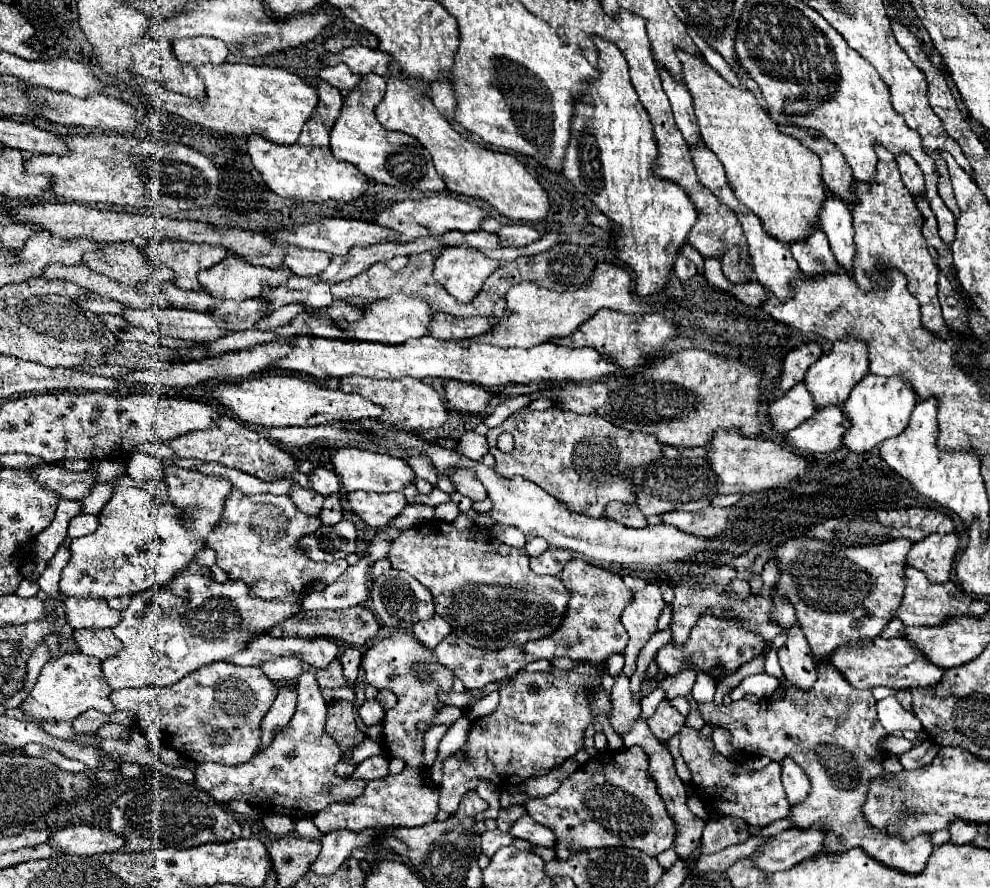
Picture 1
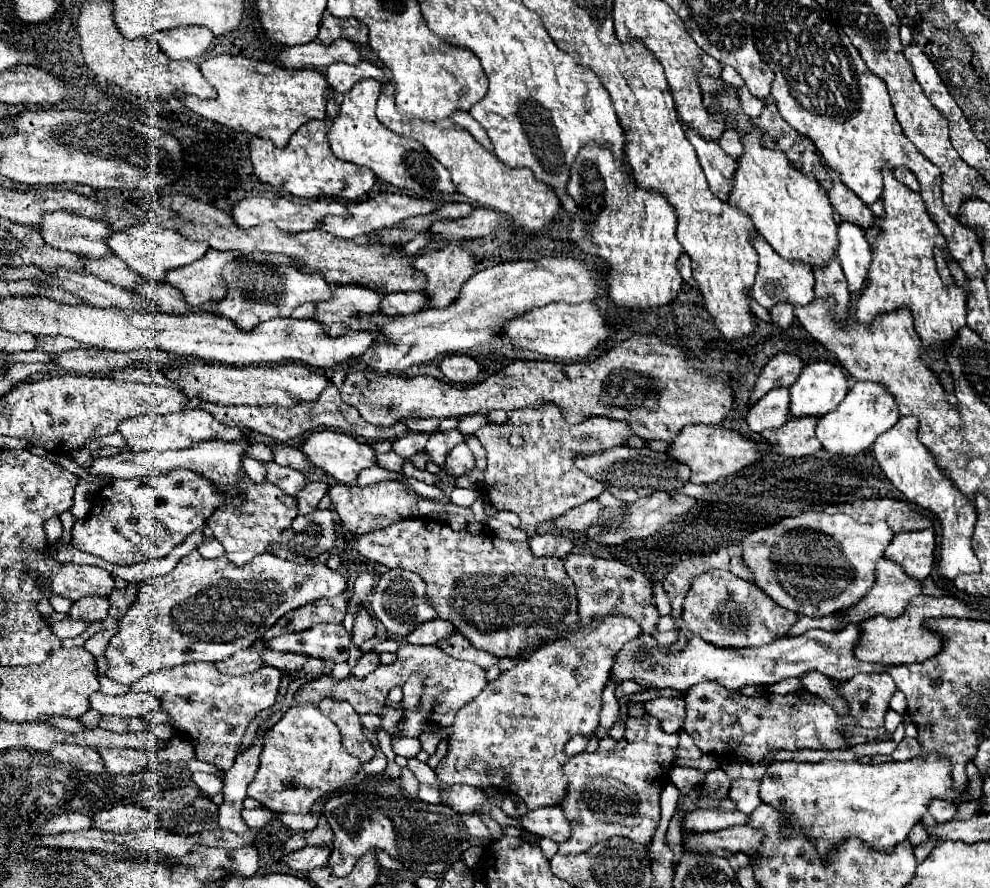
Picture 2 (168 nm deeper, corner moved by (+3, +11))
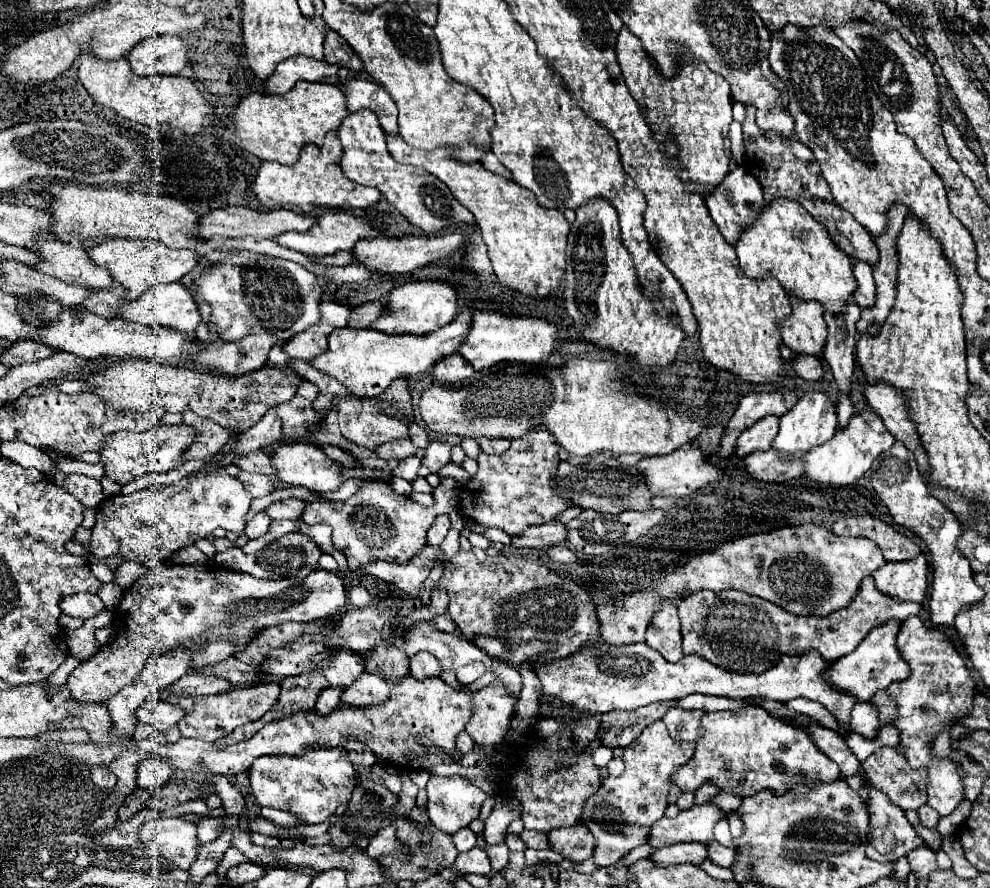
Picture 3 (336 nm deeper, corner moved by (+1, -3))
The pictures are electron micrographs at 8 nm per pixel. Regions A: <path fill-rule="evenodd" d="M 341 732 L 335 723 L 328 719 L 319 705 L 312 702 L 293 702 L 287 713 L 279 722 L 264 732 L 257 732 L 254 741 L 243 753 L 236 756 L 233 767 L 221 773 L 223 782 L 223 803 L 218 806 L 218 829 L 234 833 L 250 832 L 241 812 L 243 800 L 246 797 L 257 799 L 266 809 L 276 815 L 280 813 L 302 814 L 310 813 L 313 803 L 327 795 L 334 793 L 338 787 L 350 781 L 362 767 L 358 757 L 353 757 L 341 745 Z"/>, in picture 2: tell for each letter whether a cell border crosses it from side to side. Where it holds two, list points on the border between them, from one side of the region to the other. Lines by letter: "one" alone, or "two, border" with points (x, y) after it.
A: two, border (265, 731), (258, 755), (257, 768), (247, 785), (248, 796)

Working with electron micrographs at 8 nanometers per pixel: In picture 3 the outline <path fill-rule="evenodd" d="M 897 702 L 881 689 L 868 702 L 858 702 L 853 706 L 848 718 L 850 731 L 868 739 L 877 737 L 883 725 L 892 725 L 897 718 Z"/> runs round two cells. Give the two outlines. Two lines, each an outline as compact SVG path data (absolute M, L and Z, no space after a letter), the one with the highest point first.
M881 689L872 695L872 699L868 700L869 705L873 706L878 714L880 728L883 725L892 725L897 718L898 706L897 702L889 696L887 690Z
M858 702L851 710L848 727L850 731L868 739L877 737L880 724L876 710L868 702Z

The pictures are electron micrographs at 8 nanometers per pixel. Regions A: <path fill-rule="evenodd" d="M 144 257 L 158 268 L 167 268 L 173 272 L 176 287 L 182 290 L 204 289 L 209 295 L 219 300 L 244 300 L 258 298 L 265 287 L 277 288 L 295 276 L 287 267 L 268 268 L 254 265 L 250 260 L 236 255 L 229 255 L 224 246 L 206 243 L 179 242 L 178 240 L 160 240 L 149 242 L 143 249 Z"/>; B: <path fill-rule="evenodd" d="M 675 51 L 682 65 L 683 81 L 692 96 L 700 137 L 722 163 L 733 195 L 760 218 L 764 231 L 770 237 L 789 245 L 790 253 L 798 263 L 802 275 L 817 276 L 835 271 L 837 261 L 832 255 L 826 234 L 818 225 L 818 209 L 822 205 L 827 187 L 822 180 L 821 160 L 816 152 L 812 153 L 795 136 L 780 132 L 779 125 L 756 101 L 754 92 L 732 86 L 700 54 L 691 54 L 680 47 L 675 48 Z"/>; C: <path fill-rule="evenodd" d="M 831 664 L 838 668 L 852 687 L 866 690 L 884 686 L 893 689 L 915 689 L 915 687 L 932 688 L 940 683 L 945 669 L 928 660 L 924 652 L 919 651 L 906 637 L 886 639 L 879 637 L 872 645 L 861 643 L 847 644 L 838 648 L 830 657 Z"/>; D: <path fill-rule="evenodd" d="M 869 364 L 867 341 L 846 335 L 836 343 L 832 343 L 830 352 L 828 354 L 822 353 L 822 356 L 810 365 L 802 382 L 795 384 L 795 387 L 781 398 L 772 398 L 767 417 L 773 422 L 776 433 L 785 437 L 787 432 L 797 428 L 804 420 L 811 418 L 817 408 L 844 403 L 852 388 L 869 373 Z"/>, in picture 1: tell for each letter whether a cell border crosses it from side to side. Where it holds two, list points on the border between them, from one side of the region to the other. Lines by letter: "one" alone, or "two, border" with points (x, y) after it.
A: two, border (228, 255), (218, 263), (203, 269), (198, 274), (197, 279), (201, 288)
B: two, border (817, 225), (815, 224), (812, 227), (808, 235), (794, 240), (789, 245)
C: one
D: two, border (803, 380), (811, 394), (812, 402), (817, 407)

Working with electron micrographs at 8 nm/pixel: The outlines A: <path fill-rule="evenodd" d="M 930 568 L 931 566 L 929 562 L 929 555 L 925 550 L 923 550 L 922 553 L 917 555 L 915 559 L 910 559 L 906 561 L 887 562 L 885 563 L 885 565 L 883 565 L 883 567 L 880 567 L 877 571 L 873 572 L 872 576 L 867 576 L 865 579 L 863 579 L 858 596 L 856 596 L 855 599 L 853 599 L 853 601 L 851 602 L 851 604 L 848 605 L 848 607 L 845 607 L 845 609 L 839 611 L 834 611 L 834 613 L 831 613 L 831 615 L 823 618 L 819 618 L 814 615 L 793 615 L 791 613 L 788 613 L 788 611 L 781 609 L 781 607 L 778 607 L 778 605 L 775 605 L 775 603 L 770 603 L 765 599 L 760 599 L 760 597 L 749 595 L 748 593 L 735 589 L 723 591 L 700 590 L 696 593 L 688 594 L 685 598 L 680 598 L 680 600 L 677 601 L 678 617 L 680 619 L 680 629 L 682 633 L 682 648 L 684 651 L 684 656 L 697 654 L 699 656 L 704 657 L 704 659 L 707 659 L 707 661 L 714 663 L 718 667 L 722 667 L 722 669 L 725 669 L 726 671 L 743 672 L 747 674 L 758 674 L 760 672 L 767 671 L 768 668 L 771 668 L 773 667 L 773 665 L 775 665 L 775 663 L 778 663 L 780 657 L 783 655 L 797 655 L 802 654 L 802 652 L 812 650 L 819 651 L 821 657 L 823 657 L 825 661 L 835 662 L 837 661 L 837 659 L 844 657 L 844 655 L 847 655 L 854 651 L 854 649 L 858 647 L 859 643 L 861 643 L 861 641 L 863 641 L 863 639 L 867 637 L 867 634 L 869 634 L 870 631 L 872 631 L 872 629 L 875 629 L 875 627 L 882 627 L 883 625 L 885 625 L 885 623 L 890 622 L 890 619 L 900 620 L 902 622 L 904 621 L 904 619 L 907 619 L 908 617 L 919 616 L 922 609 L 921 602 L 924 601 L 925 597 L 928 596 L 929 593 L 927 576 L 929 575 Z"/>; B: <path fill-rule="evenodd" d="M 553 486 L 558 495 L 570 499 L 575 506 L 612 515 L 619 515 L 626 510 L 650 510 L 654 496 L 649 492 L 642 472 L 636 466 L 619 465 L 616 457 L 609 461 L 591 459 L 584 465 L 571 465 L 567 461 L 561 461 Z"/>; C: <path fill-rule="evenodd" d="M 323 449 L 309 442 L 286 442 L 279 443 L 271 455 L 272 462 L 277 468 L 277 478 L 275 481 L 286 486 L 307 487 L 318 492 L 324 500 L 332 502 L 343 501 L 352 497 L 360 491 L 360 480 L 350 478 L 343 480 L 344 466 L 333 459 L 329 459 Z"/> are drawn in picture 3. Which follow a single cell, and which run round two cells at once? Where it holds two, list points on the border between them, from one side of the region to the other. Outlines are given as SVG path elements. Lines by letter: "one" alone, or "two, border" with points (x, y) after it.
A: two, border (872, 575), (874, 585), (879, 590), (896, 596), (901, 600), (916, 601), (920, 604)
B: one
C: two, border (344, 480), (335, 490), (319, 493)

